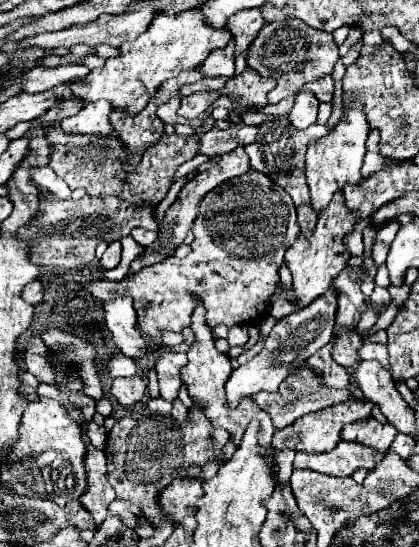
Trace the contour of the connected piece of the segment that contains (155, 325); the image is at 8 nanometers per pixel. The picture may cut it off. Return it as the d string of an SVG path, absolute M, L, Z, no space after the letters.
M247 171L239 177L225 181L215 187L207 199L199 205L199 215L193 225L195 241L191 245L191 253L185 259L169 257L167 261L153 265L151 269L143 269L143 273L135 273L135 277L127 277L123 281L95 281L85 283L85 289L99 297L101 301L109 301L113 297L127 295L133 299L133 307L137 311L137 327L141 333L151 339L159 339L163 331L181 333L191 325L191 315L195 309L195 299L199 299L205 307L205 323L207 327L225 325L257 325L267 317L271 295L275 293L275 285L279 281L279 267L285 265L283 255L299 237L299 223L295 217L295 205L287 191L277 187L269 177L259 171Z

